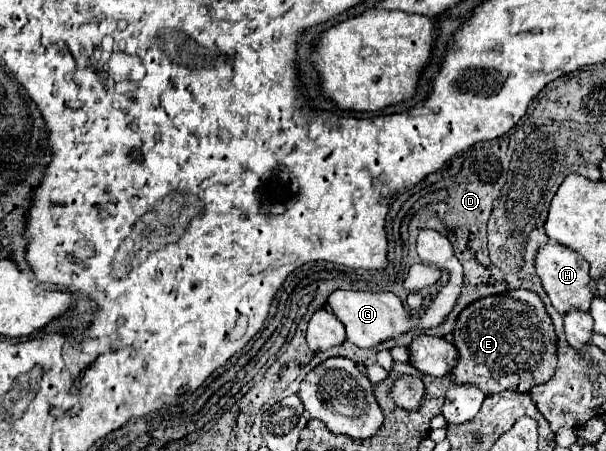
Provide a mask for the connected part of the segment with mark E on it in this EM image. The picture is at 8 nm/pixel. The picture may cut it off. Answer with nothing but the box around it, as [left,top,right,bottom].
[454,290,556,394]

